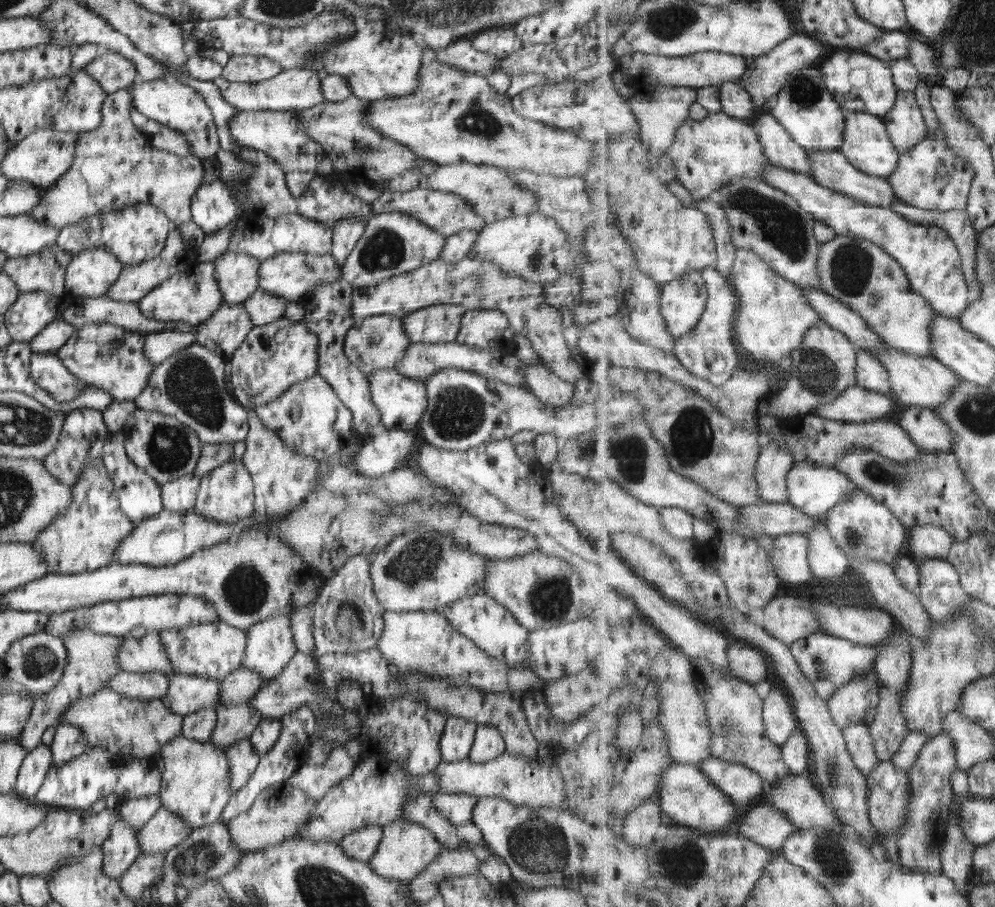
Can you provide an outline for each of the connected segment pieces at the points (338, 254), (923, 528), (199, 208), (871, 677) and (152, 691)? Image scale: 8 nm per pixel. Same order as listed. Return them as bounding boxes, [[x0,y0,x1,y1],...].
[[330,217,366,268],[910,525,957,561],[191,179,236,235],[829,666,881,729],[108,670,170,700]]

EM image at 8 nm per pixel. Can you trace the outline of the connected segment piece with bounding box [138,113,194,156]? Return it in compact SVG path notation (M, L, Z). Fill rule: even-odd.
M142 113L138 114L138 126L142 126L140 131L149 135L151 144L156 146L157 149L182 156L194 154L182 133L150 120L142 116Z

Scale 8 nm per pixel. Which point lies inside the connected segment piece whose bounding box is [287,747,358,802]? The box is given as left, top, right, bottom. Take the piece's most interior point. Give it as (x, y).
(315, 781)

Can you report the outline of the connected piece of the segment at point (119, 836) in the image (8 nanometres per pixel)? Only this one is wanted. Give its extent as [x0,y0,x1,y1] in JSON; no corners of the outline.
[102,819,140,879]

